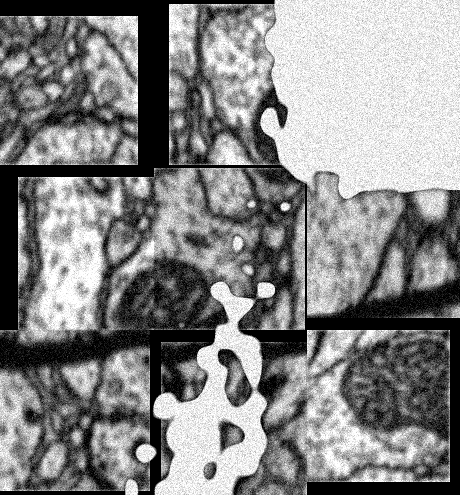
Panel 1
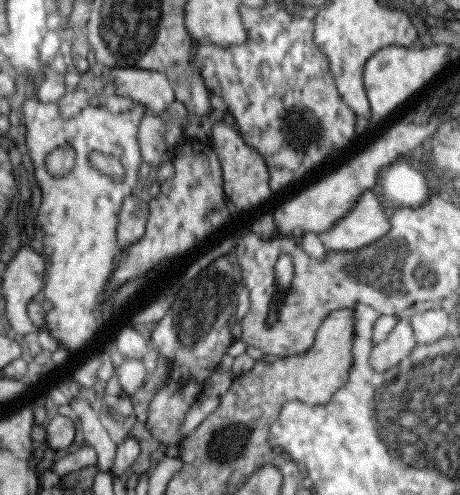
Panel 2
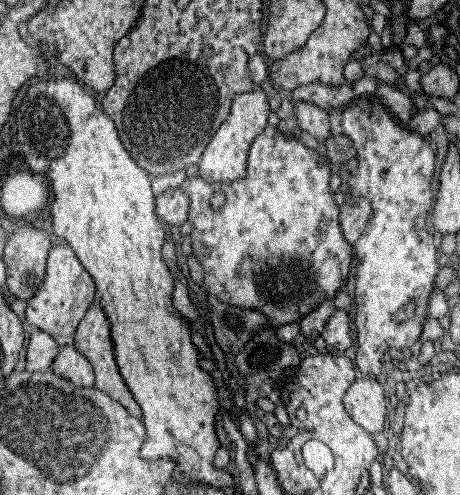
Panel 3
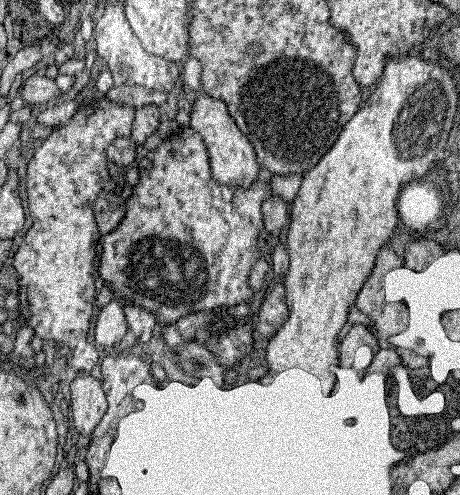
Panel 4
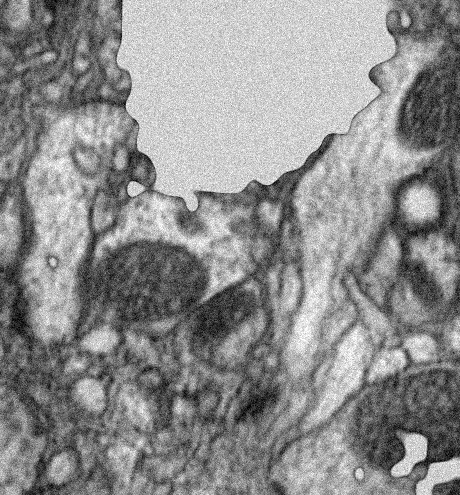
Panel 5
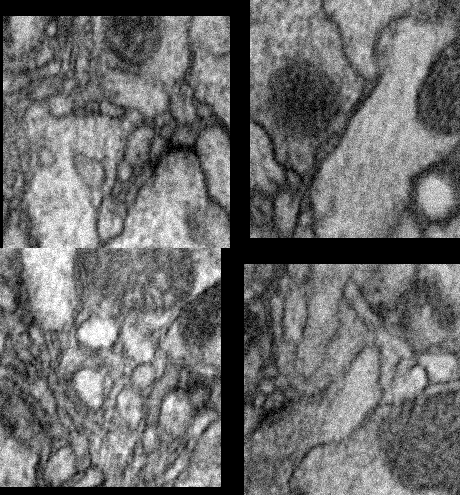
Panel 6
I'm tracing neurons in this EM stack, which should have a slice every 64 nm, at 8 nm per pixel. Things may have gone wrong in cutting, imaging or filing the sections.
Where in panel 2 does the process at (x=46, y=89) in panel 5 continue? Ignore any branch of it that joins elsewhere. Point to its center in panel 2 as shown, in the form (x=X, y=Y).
(x=72, y=102)

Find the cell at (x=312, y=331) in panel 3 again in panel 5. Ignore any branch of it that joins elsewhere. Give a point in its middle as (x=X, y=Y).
(x=140, y=346)

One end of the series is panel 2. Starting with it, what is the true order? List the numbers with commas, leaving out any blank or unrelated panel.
2, 6, 5, 1, 4, 3

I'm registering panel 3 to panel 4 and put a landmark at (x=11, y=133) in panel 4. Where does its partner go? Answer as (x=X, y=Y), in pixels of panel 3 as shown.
(x=457, y=128)

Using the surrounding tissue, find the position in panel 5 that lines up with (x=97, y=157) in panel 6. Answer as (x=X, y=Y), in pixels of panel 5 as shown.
(x=94, y=144)

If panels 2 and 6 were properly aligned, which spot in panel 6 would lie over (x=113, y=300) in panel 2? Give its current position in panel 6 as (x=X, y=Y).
(x=86, y=264)

